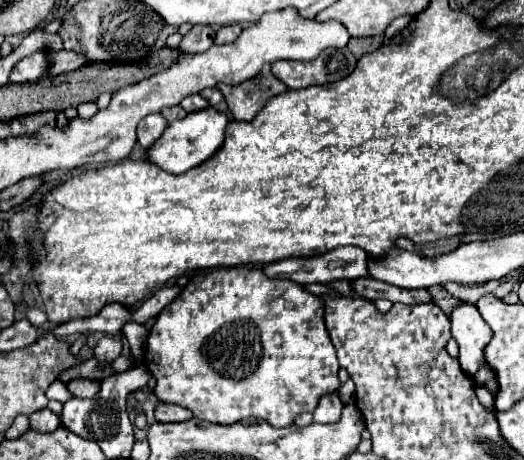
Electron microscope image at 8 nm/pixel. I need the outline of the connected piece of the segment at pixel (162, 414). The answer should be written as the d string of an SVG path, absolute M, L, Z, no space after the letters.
M158 404L154 410L154 418L158 422L184 422L192 418L192 412L182 408L182 406L172 406L172 404Z

